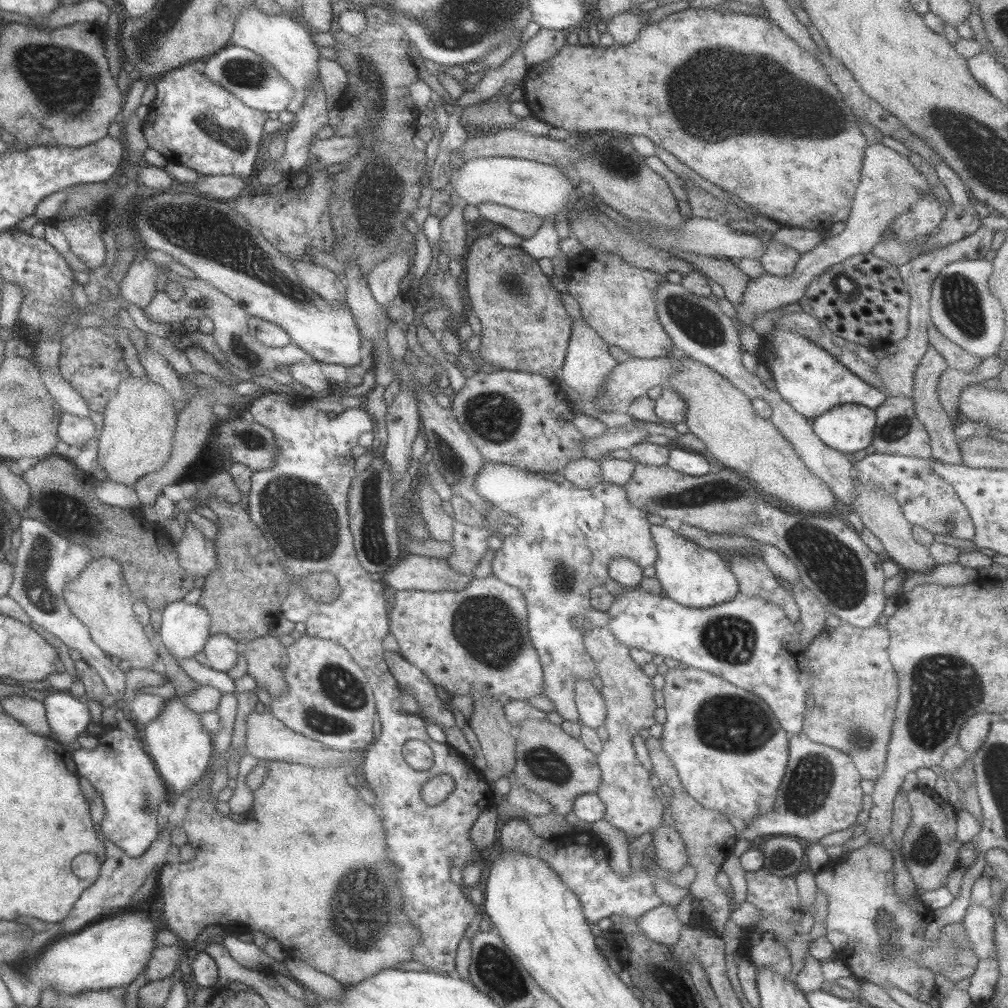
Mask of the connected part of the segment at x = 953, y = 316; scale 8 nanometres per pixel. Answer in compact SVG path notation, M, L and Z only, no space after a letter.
M984 259L955 260L937 274L931 289L931 322L952 342L971 355L984 360L1000 351L1005 335L1003 306L990 289L993 261Z

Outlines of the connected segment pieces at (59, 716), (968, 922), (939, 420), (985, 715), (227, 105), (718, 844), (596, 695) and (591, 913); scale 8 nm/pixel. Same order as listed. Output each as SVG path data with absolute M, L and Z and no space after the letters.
M51 691L43 703L48 724L55 730L58 742L72 753L70 742L76 742L79 734L87 734L94 729L87 701L74 697L70 692Z
M984 905L969 906L962 921L974 954L979 960L998 959L995 949L995 922L997 920L991 909Z
M929 344L928 348L925 350L925 355L920 359L915 370L913 405L916 411L916 417L918 417L920 422L924 424L925 429L929 432L932 457L942 463L963 465L956 435L954 435L955 427L950 418L948 418L948 414L946 414L947 410L939 401L939 392L937 391L939 380L948 367L947 362L940 352L938 352L938 349L934 348L934 345Z
M978 712L967 718L958 735L958 743L968 755L974 756L984 745L991 722L995 719L992 712Z
M194 60L156 80L157 95L148 106L148 114L142 126L144 139L150 149L158 150L168 158L168 163L188 167L204 176L240 176L245 180L254 180L254 164L258 150L267 141L264 122L268 113L246 106L234 93L226 90L217 82L212 82L202 70L204 63Z
M649 735L645 743L646 749L648 749L648 753L650 754L652 767L659 777L661 784L666 784L674 790L674 795L666 797L666 799L670 800L670 806L666 808L666 812L673 816L676 822L675 829L681 834L682 840L685 842L689 864L697 870L697 875L689 888L690 893L697 900L705 899L714 905L714 912L708 914L709 922L711 927L721 936L727 918L735 907L730 892L726 892L726 890L723 890L722 887L717 885L715 876L721 870L721 866L724 860L726 860L726 857L733 852L734 845L738 839L736 829L734 829L734 825L730 823L729 818L725 814L717 810L704 808L684 790L676 767L672 763L672 759L668 758L668 755L664 753L659 738Z
M576 681L575 701L582 724L598 728L605 724L607 708L600 692L590 681Z
M514 817L502 826L500 842L504 849L512 849L544 859L544 862L560 875L582 903L584 916L589 923L598 924L601 918L615 918L618 915L627 916L636 923L648 910L663 904L662 899L655 892L653 879L646 873L644 867L638 872L632 873L630 870L628 874L616 873L610 868L610 856L605 841L589 828L585 832L542 839L534 834L526 819Z

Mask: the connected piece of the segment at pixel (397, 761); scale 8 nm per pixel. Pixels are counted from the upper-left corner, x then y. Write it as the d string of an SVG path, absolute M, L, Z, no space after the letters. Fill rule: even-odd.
M268 391L251 402L249 410L256 423L269 428L272 431L273 436L275 436L275 444L277 444L277 448L279 448L277 455L273 458L273 465L268 470L259 470L252 473L250 496L247 495L244 501L245 508L251 516L252 522L254 522L254 524L259 527L259 530L263 532L264 538L269 542L269 545L276 553L276 556L280 559L285 571L287 574L290 574L290 577L304 578L307 580L306 576L308 576L310 573L328 571L337 578L340 588L338 598L334 602L324 605L322 602L315 602L313 598L309 598L309 596L304 594L309 591L307 580L303 587L295 589L293 594L290 594L287 596L287 598L285 598L281 608L281 611L283 612L283 619L287 619L293 623L302 622L302 624L306 624L306 635L310 637L322 638L324 640L332 640L339 646L342 646L342 648L345 650L348 650L350 656L352 656L352 658L354 658L354 660L361 666L360 668L362 668L362 672L364 672L368 680L368 684L370 684L370 687L372 688L373 695L375 696L377 716L378 720L380 720L382 729L378 742L376 742L376 744L370 745L368 747L367 753L365 754L365 765L363 766L365 770L365 777L363 778L363 781L367 786L369 786L369 788L372 788L372 792L378 796L378 802L380 802L380 806L375 807L378 808L378 812L382 812L381 816L382 820L384 821L384 830L386 830L386 842L388 842L388 858L390 858L394 864L398 864L398 868L400 868L400 888L402 888L402 892L404 892L404 912L406 912L406 914L408 914L408 918L412 920L414 928L421 932L421 942L413 946L413 959L421 962L423 965L433 968L434 970L454 974L456 949L458 948L458 943L460 942L460 939L464 937L466 929L469 927L470 922L474 920L474 916L476 916L477 912L476 906L472 903L472 901L469 900L467 894L463 893L461 888L450 879L450 867L453 865L450 858L454 856L456 858L466 859L471 855L471 850L476 849L476 846L470 840L470 829L472 828L472 825L475 823L475 820L478 818L478 816L480 816L480 813L486 807L496 803L494 801L492 789L490 789L490 782L485 780L483 773L474 768L474 766L471 764L471 761L464 758L464 756L462 756L458 750L453 748L448 743L440 744L438 742L434 742L434 740L431 740L431 738L428 736L428 733L426 733L427 720L420 714L414 715L403 710L403 702L401 701L402 694L400 694L401 689L399 688L396 678L394 678L394 676L390 673L387 662L384 659L384 654L387 651L384 650L382 646L382 639L392 632L389 620L388 604L385 598L387 587L382 581L372 580L370 577L371 572L368 572L368 570L366 570L360 564L356 549L354 548L353 536L349 527L349 512L347 507L348 491L351 487L351 480L354 480L357 476L359 476L359 473L354 469L355 458L351 456L352 448L358 444L358 438L360 438L360 434L362 434L362 432L376 431L376 421L374 421L374 419L372 419L372 417L370 417L370 415L368 415L368 413L366 413L366 411L361 407L348 407L344 410L344 412L342 412L342 414L337 414L334 418L328 418L326 413L324 413L321 409L318 409L316 406L313 406L311 403L296 402L296 400L293 400L293 398L286 398L286 396L282 396L282 393L272 391ZM408 740L422 740L423 742L426 742L428 746L430 746L430 749L433 751L432 767L430 767L428 770L416 770L415 768L410 767L408 763L404 761L402 750L404 744ZM440 774L449 774L453 778L453 781L455 781L455 786L453 787L452 792L450 792L450 794L448 794L448 796L442 802L438 803L437 805L430 806L423 800L421 792L423 786L425 786L425 784L429 782L431 778L439 776Z

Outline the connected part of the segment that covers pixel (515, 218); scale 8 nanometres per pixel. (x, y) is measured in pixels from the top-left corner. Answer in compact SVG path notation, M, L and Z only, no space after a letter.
M480 202L477 208L481 221L496 222L526 239L534 236L543 223L534 214L519 212L492 202Z

